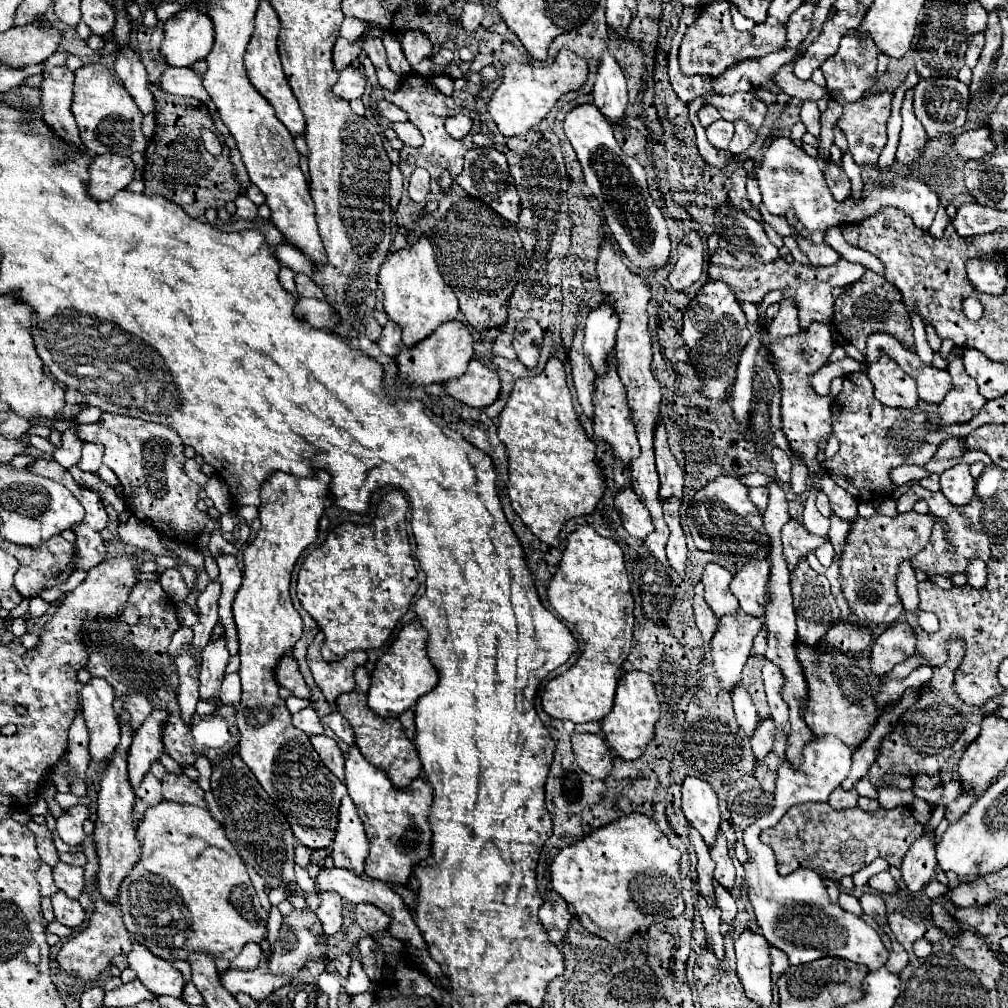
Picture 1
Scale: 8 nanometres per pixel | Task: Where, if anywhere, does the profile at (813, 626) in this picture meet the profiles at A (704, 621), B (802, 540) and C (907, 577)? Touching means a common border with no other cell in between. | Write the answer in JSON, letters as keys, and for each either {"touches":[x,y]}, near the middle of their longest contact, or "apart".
{"A":"apart","B":{"touches":[797,561]},"C":"apart"}

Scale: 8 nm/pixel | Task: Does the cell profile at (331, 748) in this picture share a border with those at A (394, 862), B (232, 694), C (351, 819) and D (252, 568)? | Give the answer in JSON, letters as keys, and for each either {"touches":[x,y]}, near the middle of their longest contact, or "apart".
{"A":{"touches":[344,768]},"B":"apart","C":"apart","D":{"touches":[323,761]}}

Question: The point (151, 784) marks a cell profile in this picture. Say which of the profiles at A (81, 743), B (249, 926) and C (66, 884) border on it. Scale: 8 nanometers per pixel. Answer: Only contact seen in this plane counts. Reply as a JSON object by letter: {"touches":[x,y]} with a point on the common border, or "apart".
{"A":"apart","B":{"touches":[146,810]},"C":"apart"}

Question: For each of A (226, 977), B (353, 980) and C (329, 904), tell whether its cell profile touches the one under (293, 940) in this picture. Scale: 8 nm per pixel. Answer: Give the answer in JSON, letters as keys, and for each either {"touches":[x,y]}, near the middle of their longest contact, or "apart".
{"A":{"touches":[277,974]},"B":"apart","C":{"touches":[319,922]}}

